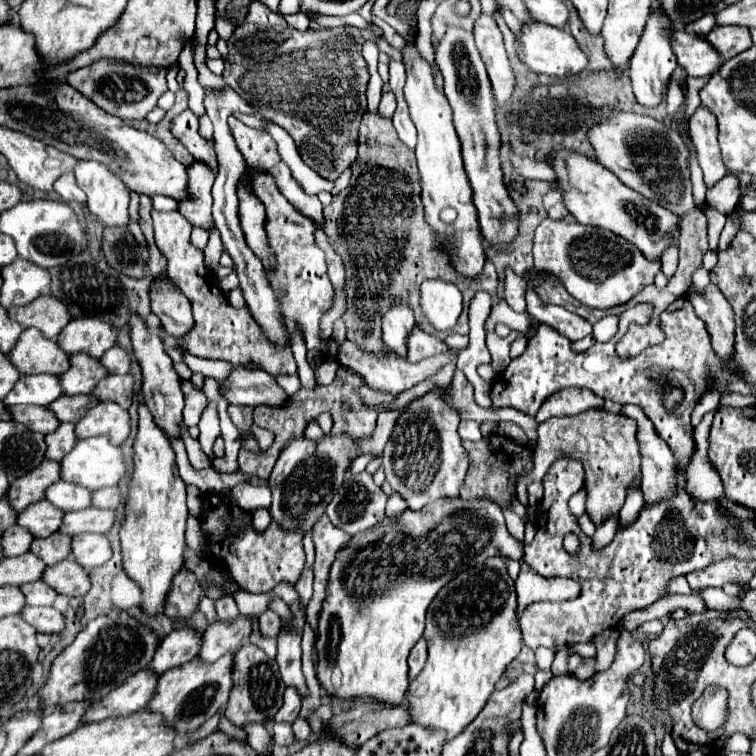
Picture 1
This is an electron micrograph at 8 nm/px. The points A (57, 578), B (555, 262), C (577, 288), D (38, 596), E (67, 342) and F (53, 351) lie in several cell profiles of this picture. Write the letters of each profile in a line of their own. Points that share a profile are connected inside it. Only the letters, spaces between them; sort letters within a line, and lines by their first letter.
A
B C
D
E
F

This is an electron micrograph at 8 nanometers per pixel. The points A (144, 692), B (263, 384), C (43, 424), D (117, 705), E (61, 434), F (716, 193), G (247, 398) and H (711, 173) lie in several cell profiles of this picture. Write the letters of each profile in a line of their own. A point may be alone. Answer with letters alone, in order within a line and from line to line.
A D
B G
C
E
F
H

